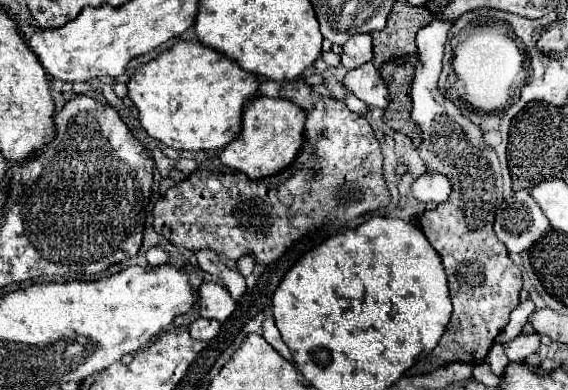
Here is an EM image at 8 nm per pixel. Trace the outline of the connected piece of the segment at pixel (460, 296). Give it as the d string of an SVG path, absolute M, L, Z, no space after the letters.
M434 19L418 31L418 63L410 91L414 103L412 121L422 129L422 145L418 147L420 157L430 171L448 175L452 183L452 193L446 203L440 203L434 211L418 215L420 229L442 257L454 311L436 349L414 365L416 373L430 373L454 361L468 365L484 361L496 335L506 327L508 315L520 303L518 295L522 289L518 267L514 267L506 247L498 243L492 231L494 213L502 203L502 171L496 151L486 145L482 129L438 91L442 51L450 27L452 23Z

